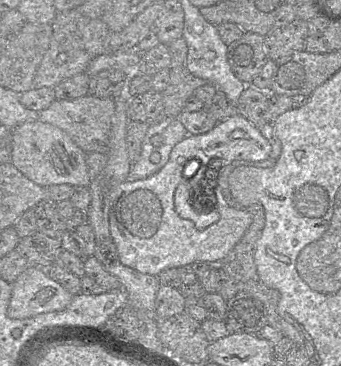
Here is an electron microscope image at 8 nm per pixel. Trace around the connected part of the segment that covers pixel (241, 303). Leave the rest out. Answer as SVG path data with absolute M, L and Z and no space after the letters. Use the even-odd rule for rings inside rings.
M238 291L226 301L226 313L223 321L229 334L257 334L266 323L266 311L263 303L249 292Z

